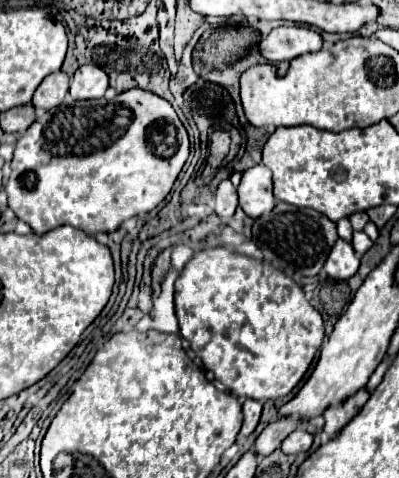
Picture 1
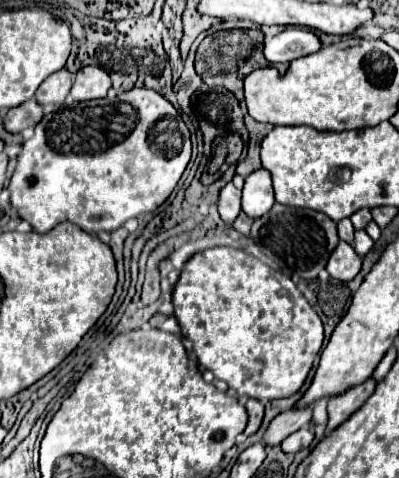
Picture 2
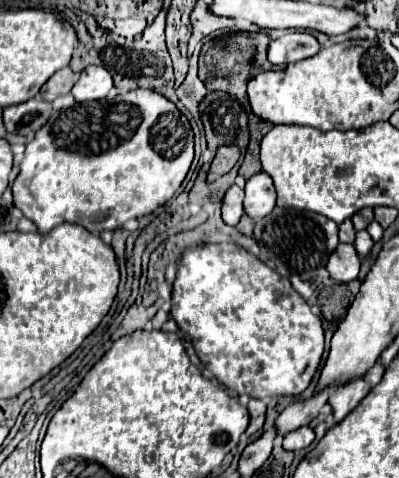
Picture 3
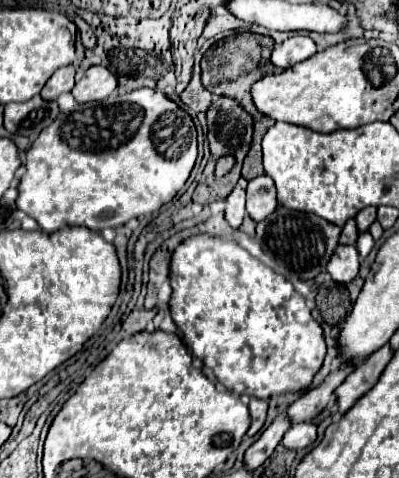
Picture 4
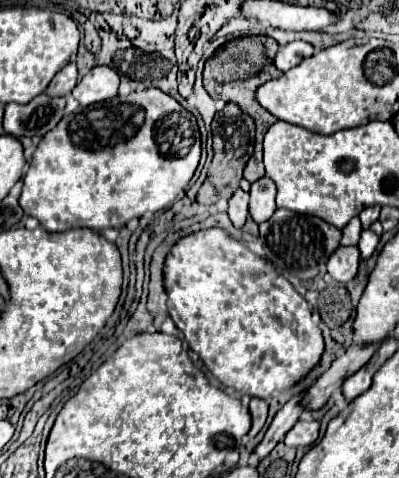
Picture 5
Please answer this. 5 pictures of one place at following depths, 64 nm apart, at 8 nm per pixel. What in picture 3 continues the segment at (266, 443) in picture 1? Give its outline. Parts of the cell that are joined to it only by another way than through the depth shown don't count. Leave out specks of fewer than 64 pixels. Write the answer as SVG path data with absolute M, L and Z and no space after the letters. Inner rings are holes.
M328 388L322 390L322 392L318 392L318 394L314 394L310 400L290 404L284 412L280 412L280 416L274 422L274 428L278 432L278 438L286 436L288 432L292 432L296 428L308 426L318 416L318 410L326 402L328 402Z

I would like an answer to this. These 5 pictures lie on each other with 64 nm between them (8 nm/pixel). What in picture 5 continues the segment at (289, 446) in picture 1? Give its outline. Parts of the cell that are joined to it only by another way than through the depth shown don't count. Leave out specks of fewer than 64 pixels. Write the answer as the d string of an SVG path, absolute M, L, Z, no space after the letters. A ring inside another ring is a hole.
M298 420L292 430L286 434L284 444L288 446L312 446L318 440L318 428L320 424L316 420Z

